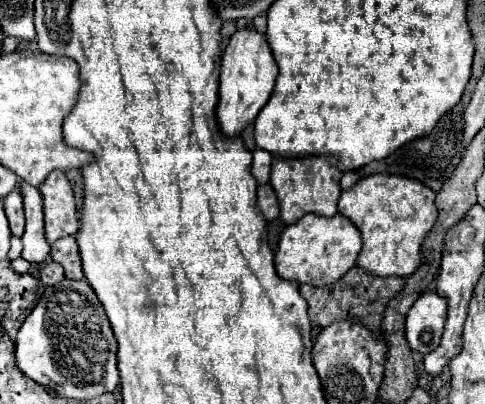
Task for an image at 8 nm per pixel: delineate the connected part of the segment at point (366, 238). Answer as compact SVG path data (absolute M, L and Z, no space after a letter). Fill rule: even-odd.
M384 174L366 176L342 192L338 212L360 230L364 242L356 266L372 276L410 276L420 264L420 244L436 222L434 198L436 192L418 180Z

